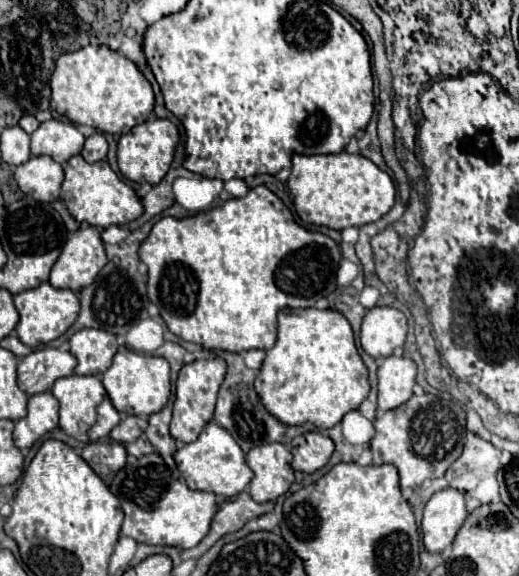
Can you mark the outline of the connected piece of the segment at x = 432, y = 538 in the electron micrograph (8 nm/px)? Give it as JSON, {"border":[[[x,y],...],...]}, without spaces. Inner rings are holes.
{"border":[[[445,488],[433,494],[427,502],[421,522],[423,542],[429,552],[443,552],[455,540],[455,534],[467,518],[465,492],[457,488]]]}

